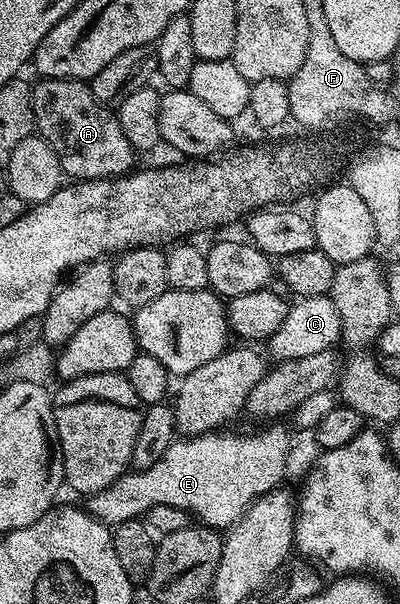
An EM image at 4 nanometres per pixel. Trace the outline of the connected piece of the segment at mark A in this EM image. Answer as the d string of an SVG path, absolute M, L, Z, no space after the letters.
M40 78L32 86L35 133L57 154L69 179L89 182L99 178L123 178L138 158L130 140L122 136L122 124L107 105L92 95L91 85L78 78Z

